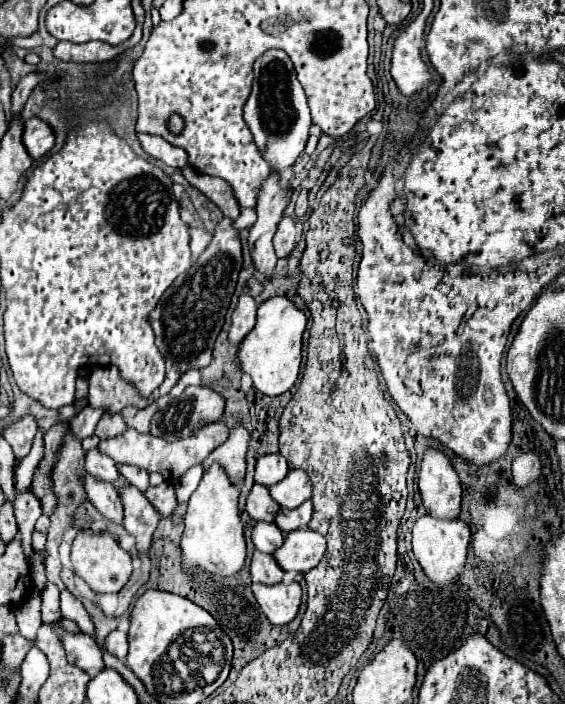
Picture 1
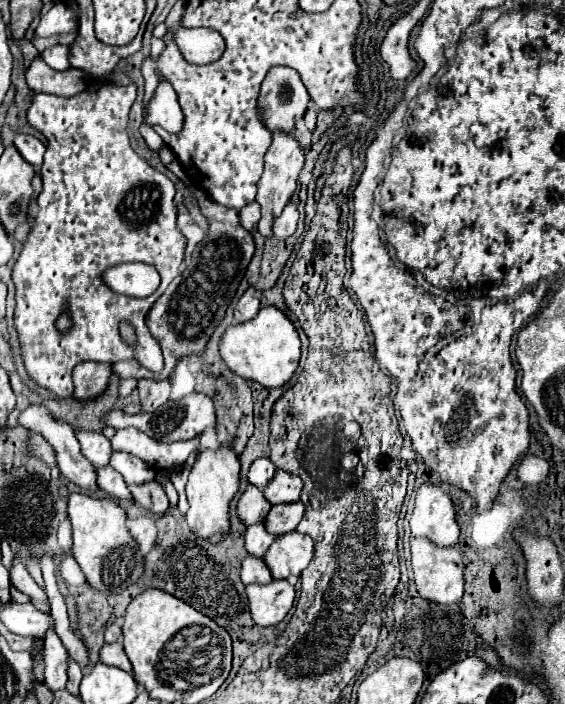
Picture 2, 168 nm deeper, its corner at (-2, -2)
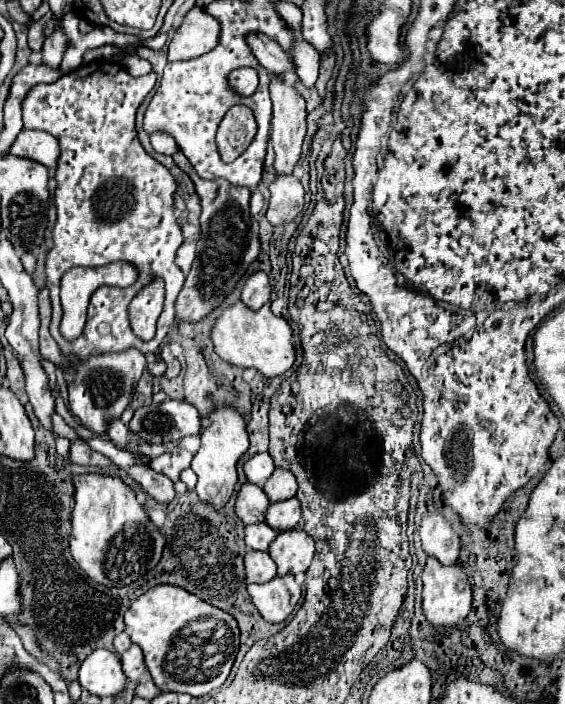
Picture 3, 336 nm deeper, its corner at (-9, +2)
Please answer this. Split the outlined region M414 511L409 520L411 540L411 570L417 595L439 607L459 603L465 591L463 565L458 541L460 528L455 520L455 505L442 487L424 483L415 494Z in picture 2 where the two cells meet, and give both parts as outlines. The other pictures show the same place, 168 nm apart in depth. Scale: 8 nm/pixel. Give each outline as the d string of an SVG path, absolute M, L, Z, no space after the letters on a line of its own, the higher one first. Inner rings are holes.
M424 483L415 494L414 511L409 520L412 537L427 539L429 543L440 548L457 547L460 528L455 520L455 505L442 487L433 483Z
M412 537L410 540L411 570L416 584L417 595L439 607L452 607L459 603L465 591L461 552L458 547L440 548L427 539Z

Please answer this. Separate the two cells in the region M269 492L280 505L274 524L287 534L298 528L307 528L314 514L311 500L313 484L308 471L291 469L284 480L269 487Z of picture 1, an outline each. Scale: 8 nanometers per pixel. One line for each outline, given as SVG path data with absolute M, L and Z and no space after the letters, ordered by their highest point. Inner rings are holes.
M291 469L284 480L269 487L269 492L281 508L294 509L311 500L313 484L308 471Z
M306 500L298 508L281 508L276 513L273 523L287 534L290 531L298 530L298 528L307 528L313 514L314 506L312 500Z

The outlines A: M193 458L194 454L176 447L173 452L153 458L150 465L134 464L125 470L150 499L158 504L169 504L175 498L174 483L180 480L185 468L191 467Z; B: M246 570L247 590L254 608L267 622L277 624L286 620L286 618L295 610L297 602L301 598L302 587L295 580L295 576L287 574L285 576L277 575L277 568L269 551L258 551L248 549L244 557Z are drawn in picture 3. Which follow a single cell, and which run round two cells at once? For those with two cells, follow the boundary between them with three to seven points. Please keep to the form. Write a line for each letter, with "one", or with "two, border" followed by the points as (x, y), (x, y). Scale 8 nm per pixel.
A: two, border (149, 466), (166, 475), (174, 482)
B: two, border (276, 575), (264, 582), (248, 583)

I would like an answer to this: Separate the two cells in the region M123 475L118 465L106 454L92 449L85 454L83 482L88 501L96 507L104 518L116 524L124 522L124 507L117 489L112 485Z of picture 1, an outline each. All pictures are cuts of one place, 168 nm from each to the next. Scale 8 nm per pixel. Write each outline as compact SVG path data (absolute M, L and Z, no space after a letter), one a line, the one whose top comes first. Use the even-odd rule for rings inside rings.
M92 449L85 454L85 473L102 482L113 483L123 478L114 460L106 457L106 454L101 454L97 449Z
M84 473L83 482L88 501L96 507L104 518L116 524L124 522L124 507L117 489L111 482L102 482Z

